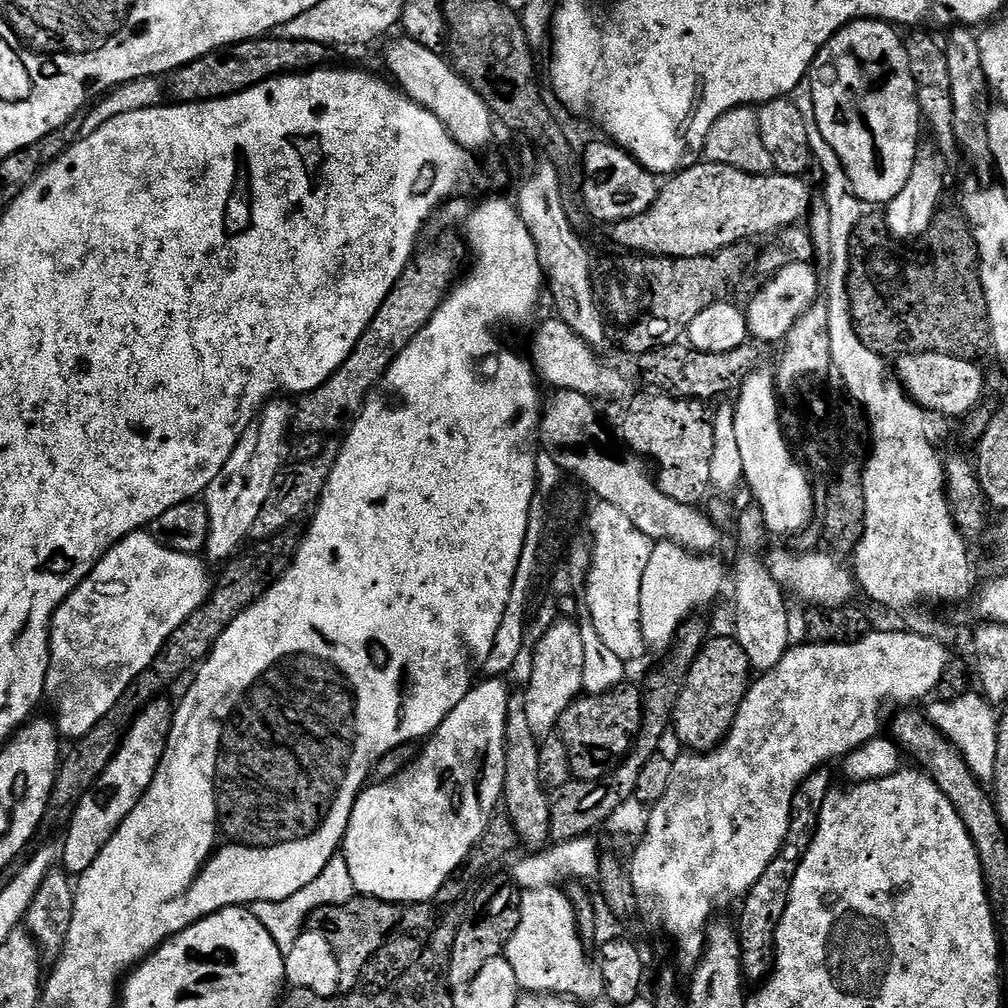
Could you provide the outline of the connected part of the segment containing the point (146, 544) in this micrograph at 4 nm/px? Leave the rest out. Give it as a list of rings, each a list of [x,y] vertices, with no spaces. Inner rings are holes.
[[[147,531],[132,532],[96,561],[92,573],[56,607],[52,626],[48,629],[44,695],[47,703],[52,703],[51,715],[56,731],[65,741],[80,740],[90,734],[90,730],[110,714],[114,702],[126,694],[126,686],[154,662],[170,634],[174,634],[174,630],[178,630],[178,626],[208,599],[210,576],[208,580],[208,572],[200,565],[200,558],[196,554],[162,547]]]

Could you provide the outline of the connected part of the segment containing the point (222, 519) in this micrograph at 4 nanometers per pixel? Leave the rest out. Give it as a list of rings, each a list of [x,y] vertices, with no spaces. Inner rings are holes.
[[[269,399],[257,412],[254,419],[244,427],[244,432],[236,441],[230,458],[226,458],[226,466],[222,466],[222,470],[214,478],[214,482],[210,482],[210,486],[203,494],[202,507],[206,513],[206,553],[208,552],[208,556],[212,560],[227,562],[241,551],[242,545],[245,543],[243,540],[247,541],[251,537],[254,522],[258,518],[262,506],[266,506],[266,498],[270,498],[270,490],[274,486],[276,475],[282,470],[280,455],[284,452],[284,439],[288,436],[288,428],[290,432],[290,421],[294,416],[293,405],[287,404],[284,400],[287,399]]]

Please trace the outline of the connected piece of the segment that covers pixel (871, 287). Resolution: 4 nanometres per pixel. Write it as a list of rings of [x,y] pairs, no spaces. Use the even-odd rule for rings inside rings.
[[[941,211],[932,219],[932,224],[924,231],[911,246],[895,239],[888,230],[888,221],[883,215],[865,215],[864,219],[854,230],[850,246],[848,293],[850,294],[850,310],[852,311],[852,322],[856,327],[858,338],[872,352],[877,352],[881,358],[899,358],[901,356],[913,356],[919,352],[937,352],[938,354],[950,354],[963,360],[975,357],[975,352],[980,347],[985,347],[988,335],[988,307],[980,281],[980,255],[976,249],[976,243],[972,237],[972,230],[959,215],[951,216],[950,213]]]

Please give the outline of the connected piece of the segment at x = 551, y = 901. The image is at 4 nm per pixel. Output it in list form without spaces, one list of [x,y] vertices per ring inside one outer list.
[[[529,888],[520,898],[520,920],[508,940],[506,959],[517,985],[528,994],[566,996],[588,1006],[604,996],[597,965],[588,964],[585,937],[576,925],[576,911],[567,895],[556,889]]]

